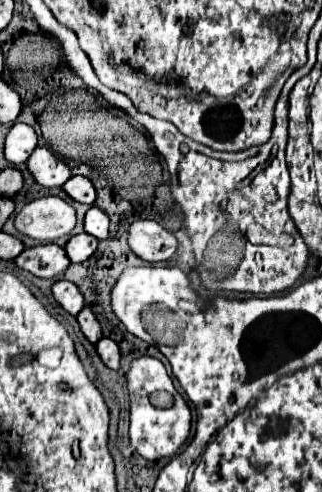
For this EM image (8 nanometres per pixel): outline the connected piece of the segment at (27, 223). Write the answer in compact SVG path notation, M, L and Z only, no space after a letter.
M42 197L16 215L16 229L40 241L56 241L76 227L76 211L60 197Z

